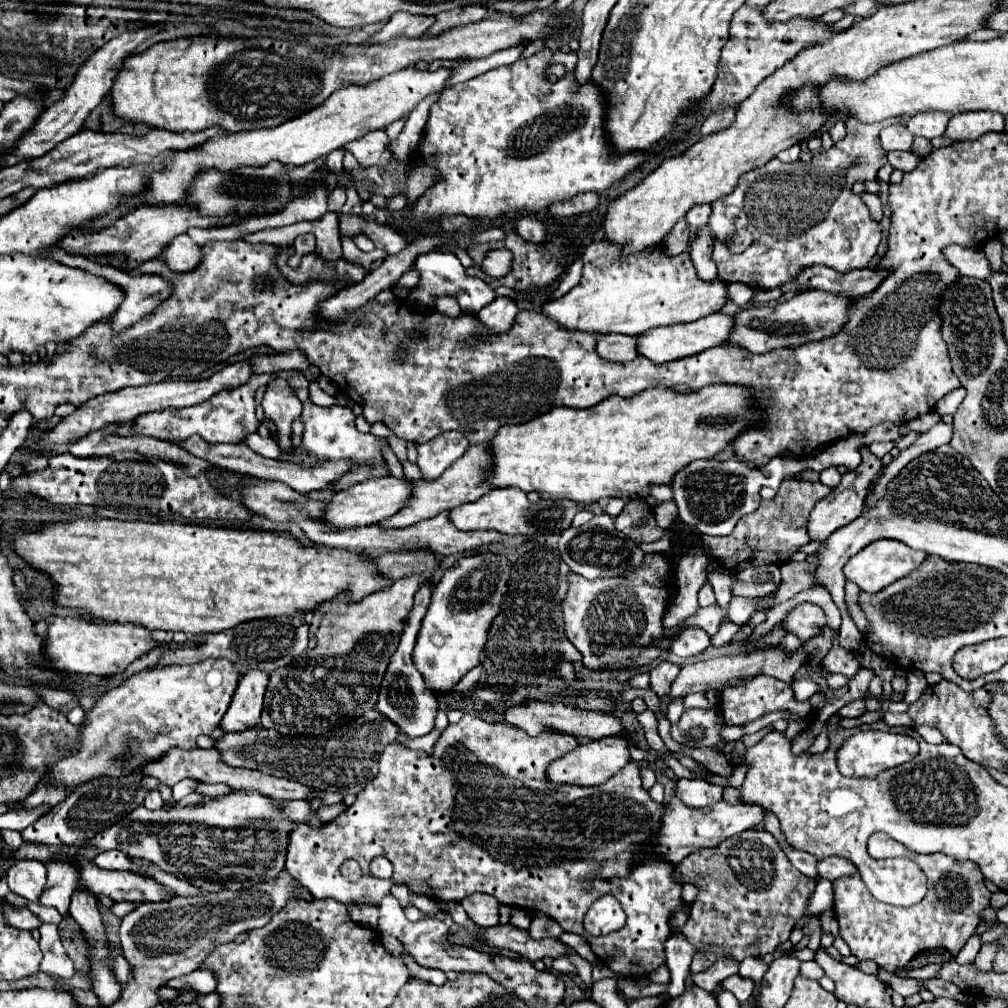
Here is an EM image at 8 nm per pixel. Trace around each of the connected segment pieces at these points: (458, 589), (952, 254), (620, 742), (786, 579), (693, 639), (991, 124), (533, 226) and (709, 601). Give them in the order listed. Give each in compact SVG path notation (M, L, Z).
M477 553L461 557L451 569L447 569L441 577L441 581L435 585L431 605L427 609L427 615L421 621L421 629L417 635L413 661L423 679L431 689L451 689L467 671L479 665L481 651L487 643L487 627L491 627L491 619L495 619L495 613L499 615L499 603L503 603L503 597L509 591L509 569L511 563L505 555L497 553Z
M947 245L943 249L943 257L957 267L961 275L973 275L973 277L989 277L989 261L979 249L967 249L961 245Z
M603 737L579 745L567 755L555 759L547 767L547 779L551 779L555 785L583 785L583 787L601 785L609 777L613 777L619 769L623 769L627 761L629 761L629 737Z
M787 560L780 565L781 571L781 587L775 593L775 605L791 599L793 595L797 595L799 591L809 589L813 583L813 567L809 567L809 561L803 563L795 563L795 561Z
M683 629L675 639L673 639L673 653L683 657L683 659L689 659L689 657L695 657L699 653L703 653L707 647L709 647L709 635L703 631L703 629Z
M973 111L963 115L953 115L945 135L951 137L953 141L973 141L989 131L1001 133L1003 127L1005 127L1003 115L995 115L991 111Z
M523 215L523 219L515 221L515 227L517 227L517 233L525 241L531 241L531 243L543 243L545 241L545 225L543 225L543 221L539 221L533 215Z
M705 583L699 591L699 605L701 607L707 607L707 605L713 605L715 603L715 593L711 583Z

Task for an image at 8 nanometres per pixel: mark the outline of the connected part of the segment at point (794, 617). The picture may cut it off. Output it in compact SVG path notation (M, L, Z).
M803 603L785 617L783 625L787 627L787 631L793 631L801 641L809 641L811 637L821 635L827 619L821 607L813 603Z

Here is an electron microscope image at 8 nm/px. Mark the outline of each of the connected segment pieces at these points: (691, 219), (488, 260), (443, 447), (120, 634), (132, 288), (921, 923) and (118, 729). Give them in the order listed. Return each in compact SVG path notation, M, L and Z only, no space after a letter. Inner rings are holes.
M707 203L707 205L699 205L699 207L691 209L691 211L685 215L685 219L687 219L687 223L689 223L693 229L701 229L701 227L707 223L709 215L711 215L711 205Z
M501 247L501 249L493 249L485 255L483 259L483 271L489 277L503 277L507 275L507 271L511 271L511 251Z
M459 431L441 433L435 439L423 445L417 445L417 451L419 451L417 465L423 477L427 481L437 479L451 463L455 463L455 459L459 459L467 451L467 447L469 447L469 441Z
M49 617L45 623L45 655L53 667L67 673L99 677L119 675L135 659L141 659L147 651L151 651L151 647L157 645L151 631L131 623L87 623L79 617Z
M85 259L83 269L89 273L99 273L107 281L117 283L121 287L121 291L125 293L125 299L113 317L113 329L115 331L123 331L129 325L133 325L135 321L145 319L147 315L153 313L155 307L159 307L171 295L169 283L157 275L131 277L131 275L127 275L115 267L99 265L91 259Z
M874 833L868 840L867 850L874 859L905 855L917 861L927 875L927 897L913 907L895 907L877 901L867 891L859 873L843 875L843 879L833 881L833 911L839 921L839 935L849 945L851 955L855 955L859 961L873 961L887 971L903 969L917 953L927 949L939 947L957 955L979 925L979 913L989 907L991 893L983 885L983 873L979 871L977 863L955 861L943 853L917 855L913 851L907 851L902 844L885 833Z
M207 659L195 665L167 665L167 667L153 667L147 671L135 673L131 679L123 681L119 687L105 693L93 711L85 715L85 725L81 727L81 749L71 753L69 757L63 757L59 763L55 763L47 775L45 781L57 781L63 783L67 789L73 789L89 779L95 777L121 777L127 773L135 773L141 765L159 759L163 753L167 753L171 747L181 749L193 749L195 739L201 733L211 733L221 717L225 715L231 697L237 689L237 683L241 679L241 671L227 659ZM149 725L165 725L163 733L149 733Z

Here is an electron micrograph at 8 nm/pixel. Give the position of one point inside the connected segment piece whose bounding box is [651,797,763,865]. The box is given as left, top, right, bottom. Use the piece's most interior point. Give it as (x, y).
(684, 829)

